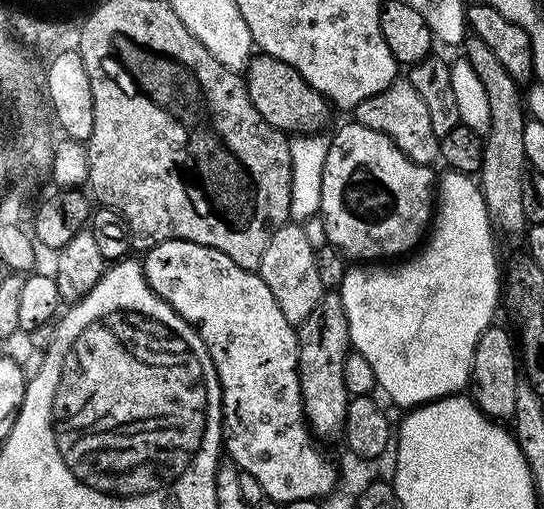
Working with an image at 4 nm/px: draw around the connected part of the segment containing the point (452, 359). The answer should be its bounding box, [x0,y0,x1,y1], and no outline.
[339,170,499,409]

